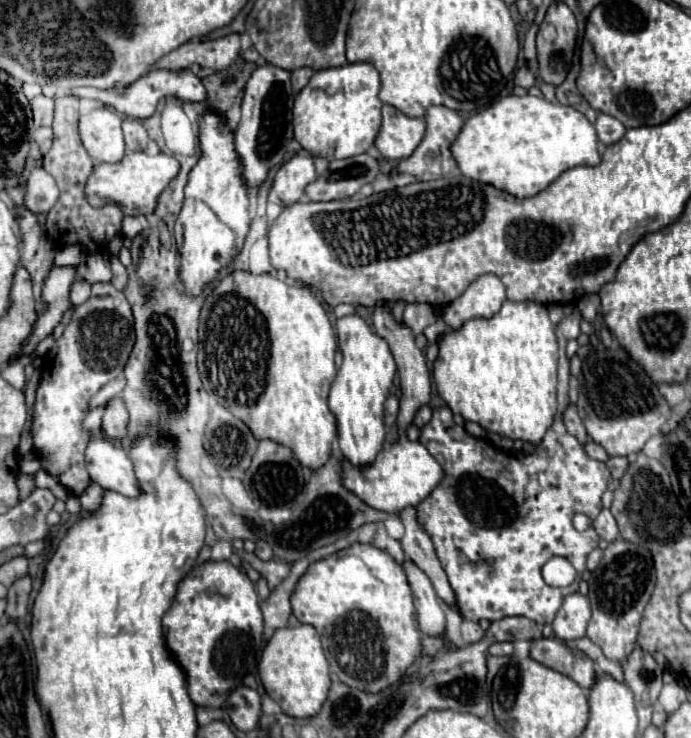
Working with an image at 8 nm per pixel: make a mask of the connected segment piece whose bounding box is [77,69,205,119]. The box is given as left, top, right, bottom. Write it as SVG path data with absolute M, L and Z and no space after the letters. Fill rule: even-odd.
M149 71L147 75L139 77L137 81L133 81L131 85L127 85L123 91L113 91L113 89L93 89L93 87L83 87L79 93L79 97L89 97L89 99L97 99L109 107L113 107L115 111L119 113L125 113L129 117L135 117L135 119L145 119L145 117L151 117L155 107L157 107L157 101L161 97L167 97L167 95L173 95L173 97L179 97L183 101L203 101L205 99L205 87L201 83L201 79L189 71L179 71L179 73L171 73L171 71Z

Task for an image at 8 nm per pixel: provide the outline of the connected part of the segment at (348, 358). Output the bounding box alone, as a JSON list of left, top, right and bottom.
[329,313,395,465]

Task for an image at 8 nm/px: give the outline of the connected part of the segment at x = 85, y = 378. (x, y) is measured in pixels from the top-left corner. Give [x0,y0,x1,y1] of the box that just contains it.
[31,283,133,495]

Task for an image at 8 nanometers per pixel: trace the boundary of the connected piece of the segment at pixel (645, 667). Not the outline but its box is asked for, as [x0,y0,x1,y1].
[621,645,663,705]

